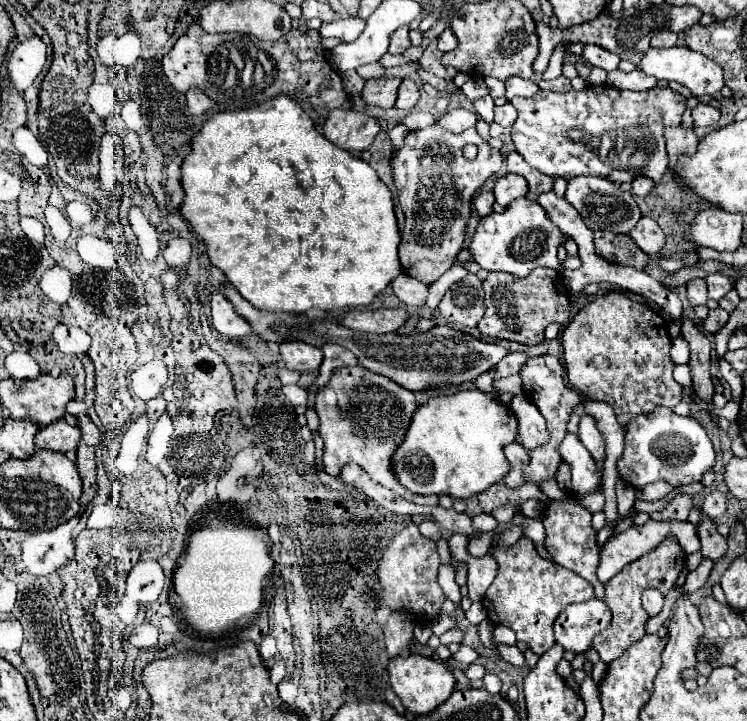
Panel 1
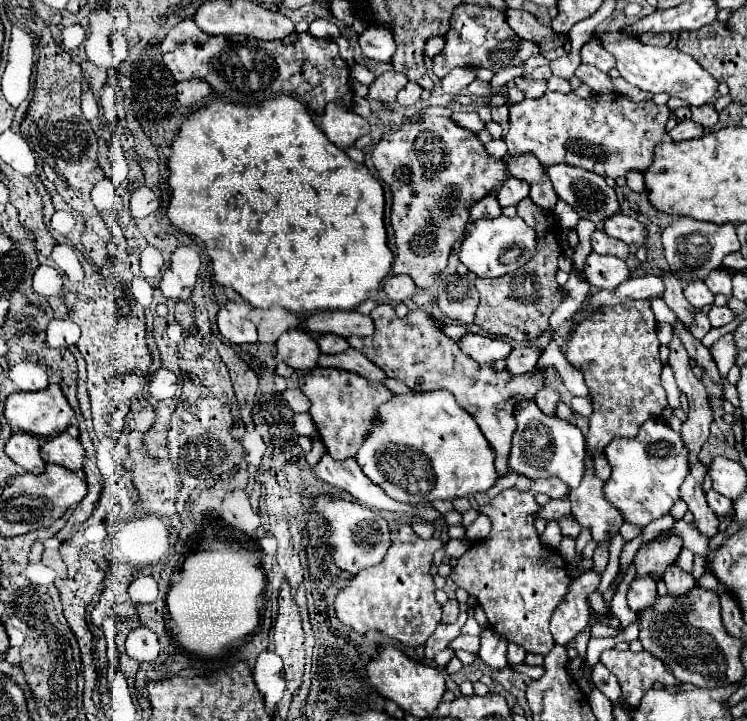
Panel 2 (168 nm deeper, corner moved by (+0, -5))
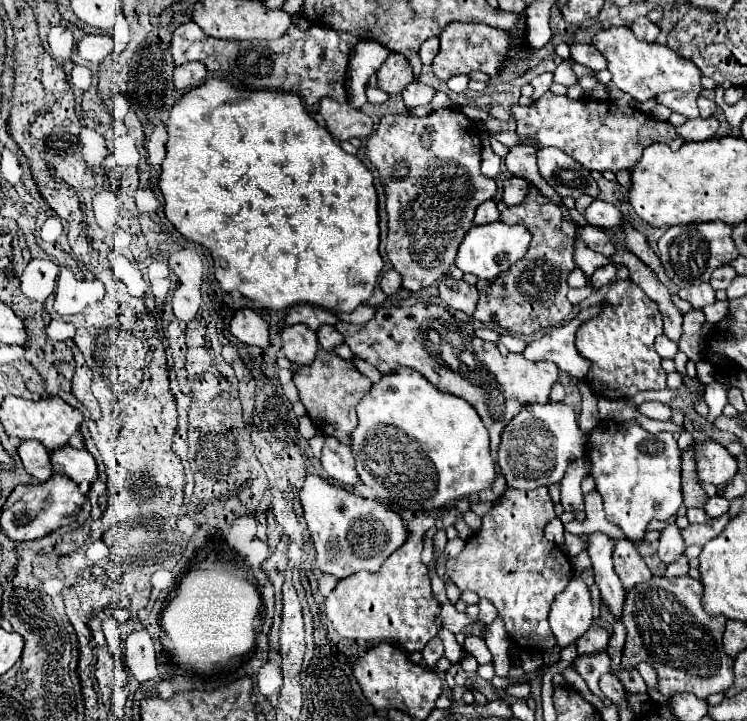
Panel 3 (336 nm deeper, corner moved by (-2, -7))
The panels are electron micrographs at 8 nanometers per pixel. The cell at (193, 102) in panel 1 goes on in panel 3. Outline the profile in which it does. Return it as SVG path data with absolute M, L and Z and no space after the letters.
M190 61L190 63L184 63L184 65L178 65L174 69L174 87L178 91L186 91L190 87L196 87L198 83L202 83L204 79L208 77L208 69L202 65L202 63L196 63L196 61Z

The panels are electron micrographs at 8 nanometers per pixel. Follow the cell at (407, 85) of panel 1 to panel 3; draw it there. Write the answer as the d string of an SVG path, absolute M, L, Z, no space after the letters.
M414 81L402 91L402 101L406 107L418 107L418 105L428 105L434 95L436 95L434 87Z

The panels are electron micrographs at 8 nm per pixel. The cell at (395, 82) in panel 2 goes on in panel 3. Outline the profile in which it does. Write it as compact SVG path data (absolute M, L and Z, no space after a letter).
M390 53L388 55L388 59L378 69L376 77L378 77L380 89L390 93L392 97L398 97L402 93L402 89L408 83L414 81L414 73L412 73L410 63L406 61L406 57L402 57L398 53Z

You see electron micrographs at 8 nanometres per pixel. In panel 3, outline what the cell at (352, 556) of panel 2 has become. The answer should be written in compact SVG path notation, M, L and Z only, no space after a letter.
M306 475L299 498L316 549L316 567L338 579L358 571L376 573L386 557L392 555L410 535L402 517L386 503L356 495L354 491L334 485L318 475Z

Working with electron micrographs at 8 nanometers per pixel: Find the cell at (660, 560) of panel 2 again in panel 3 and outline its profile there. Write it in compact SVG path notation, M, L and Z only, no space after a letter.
M720 515L718 519L710 519L708 523L702 523L702 525L688 525L682 531L682 537L686 545L704 545L710 539L714 539L724 529L726 523L728 523L728 515Z

